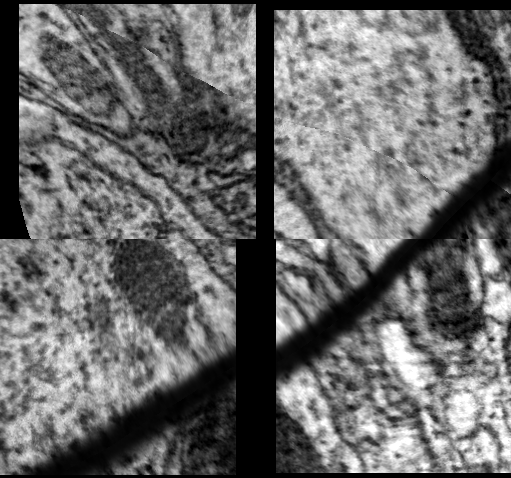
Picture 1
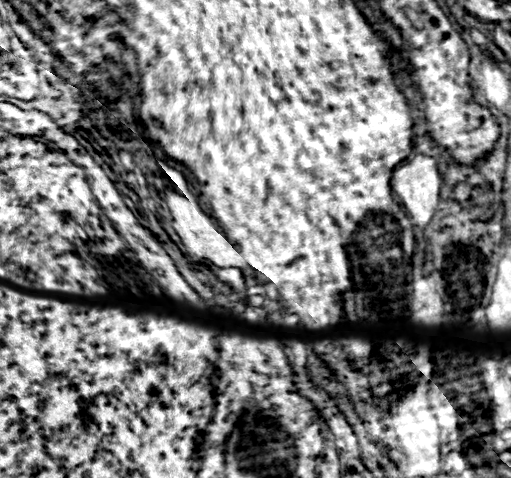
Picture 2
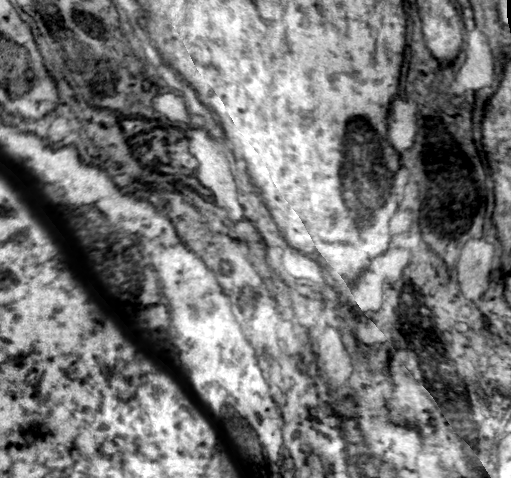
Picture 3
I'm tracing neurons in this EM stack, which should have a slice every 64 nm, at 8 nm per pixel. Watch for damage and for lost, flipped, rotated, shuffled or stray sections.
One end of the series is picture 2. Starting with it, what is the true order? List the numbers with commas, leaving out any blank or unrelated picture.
2, 1, 3

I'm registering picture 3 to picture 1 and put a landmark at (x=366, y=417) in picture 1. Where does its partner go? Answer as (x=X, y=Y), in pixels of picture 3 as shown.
(x=300, y=420)

